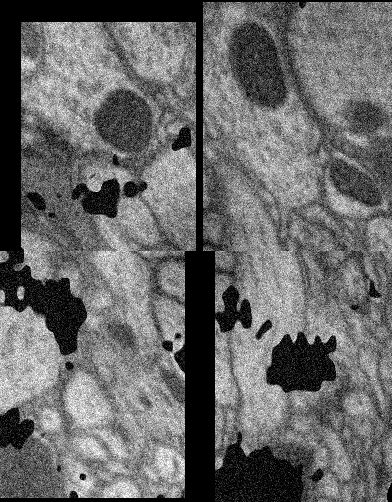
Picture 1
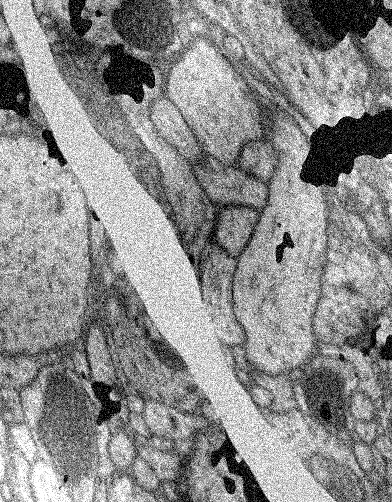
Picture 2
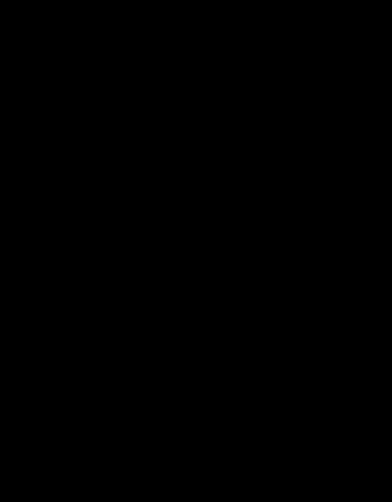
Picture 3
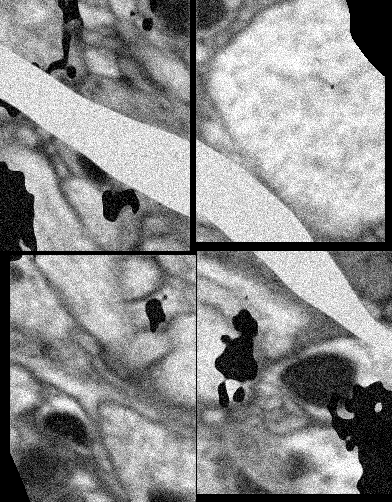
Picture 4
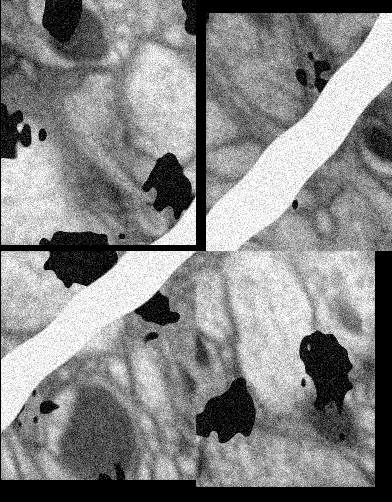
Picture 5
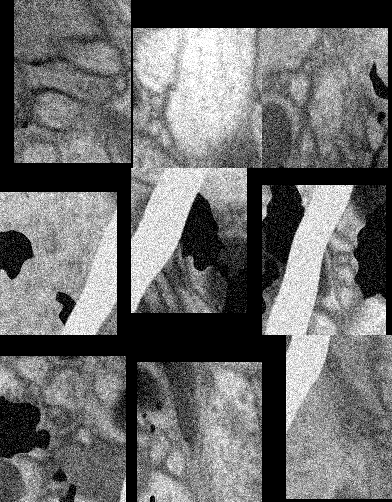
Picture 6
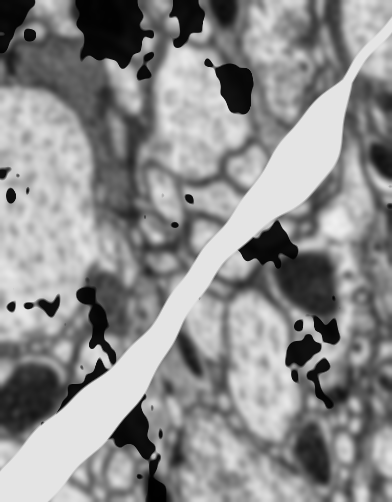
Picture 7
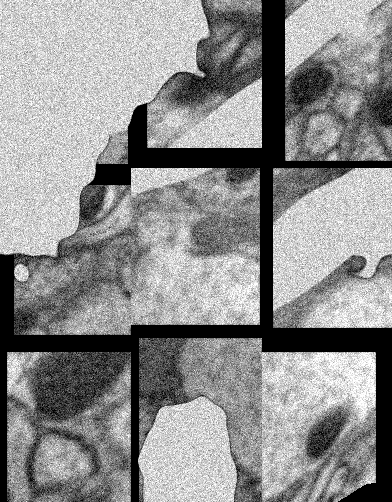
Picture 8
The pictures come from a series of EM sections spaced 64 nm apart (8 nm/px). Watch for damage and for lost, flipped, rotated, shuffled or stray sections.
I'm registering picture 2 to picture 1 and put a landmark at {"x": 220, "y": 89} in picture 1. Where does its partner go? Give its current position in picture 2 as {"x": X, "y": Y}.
{"x": 260, "y": 17}

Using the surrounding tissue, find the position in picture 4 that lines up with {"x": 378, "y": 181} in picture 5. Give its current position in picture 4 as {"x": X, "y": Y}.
{"x": 61, "y": 390}

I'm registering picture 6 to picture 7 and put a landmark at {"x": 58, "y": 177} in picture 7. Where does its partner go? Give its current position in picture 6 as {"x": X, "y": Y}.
{"x": 308, "y": 413}

